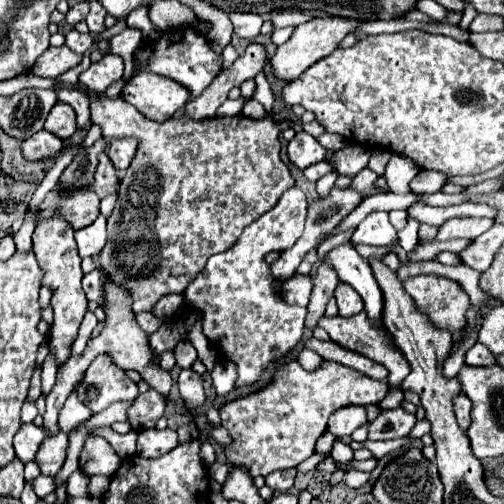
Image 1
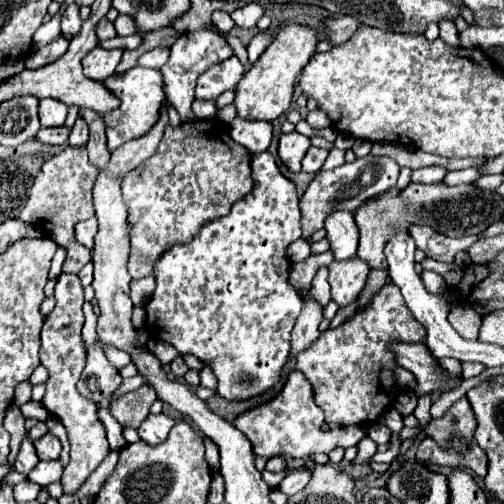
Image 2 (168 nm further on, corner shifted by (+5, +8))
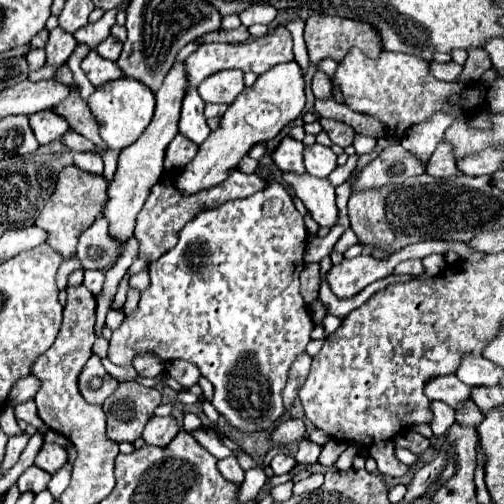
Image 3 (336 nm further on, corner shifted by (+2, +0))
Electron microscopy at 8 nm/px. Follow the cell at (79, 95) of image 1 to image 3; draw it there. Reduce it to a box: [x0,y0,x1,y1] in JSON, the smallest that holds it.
[75,152,103,174]

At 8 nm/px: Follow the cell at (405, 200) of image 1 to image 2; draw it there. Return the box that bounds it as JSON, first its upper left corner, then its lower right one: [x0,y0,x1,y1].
[444,168,484,184]

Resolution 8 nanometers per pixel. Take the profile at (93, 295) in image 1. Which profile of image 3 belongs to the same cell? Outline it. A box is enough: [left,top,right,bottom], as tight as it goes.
[83,270,103,294]

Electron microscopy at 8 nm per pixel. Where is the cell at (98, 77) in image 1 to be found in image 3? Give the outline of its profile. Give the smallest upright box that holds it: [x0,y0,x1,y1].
[81,50,123,88]

